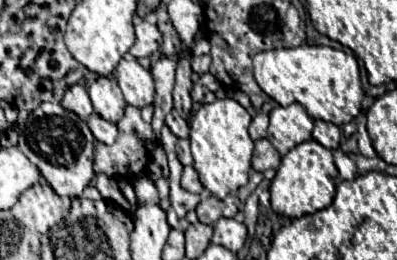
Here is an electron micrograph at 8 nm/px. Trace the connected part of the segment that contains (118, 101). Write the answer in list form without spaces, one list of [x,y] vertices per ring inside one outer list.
[[[97,77],[97,81],[93,81],[87,91],[91,97],[93,109],[99,117],[103,117],[113,125],[117,125],[123,119],[123,111],[127,103],[113,77]]]

